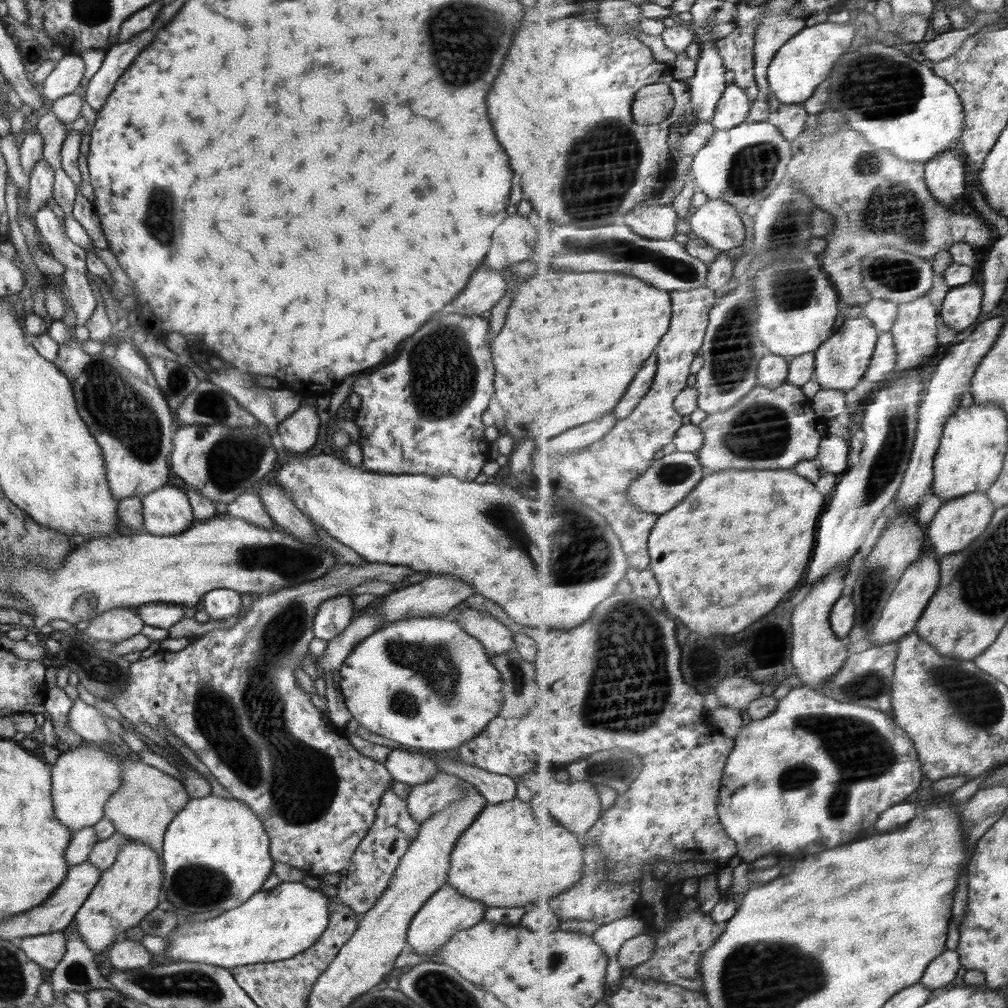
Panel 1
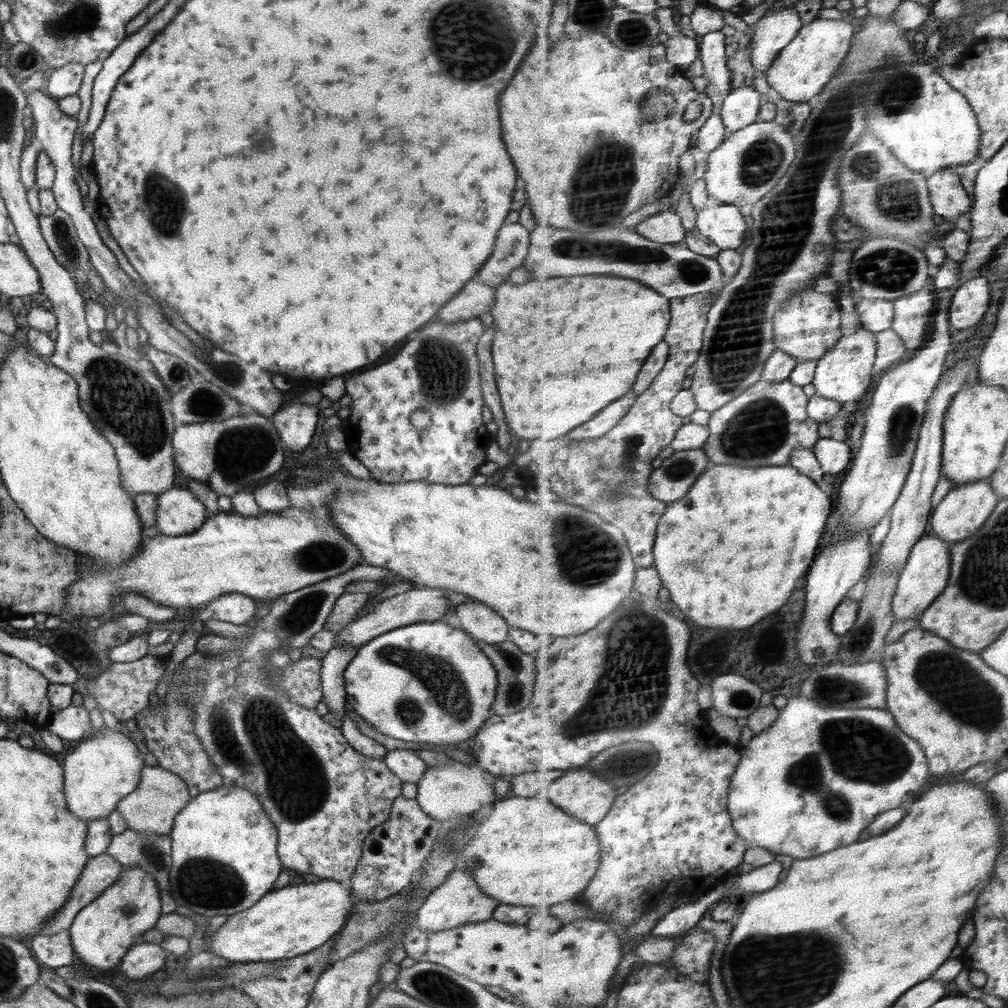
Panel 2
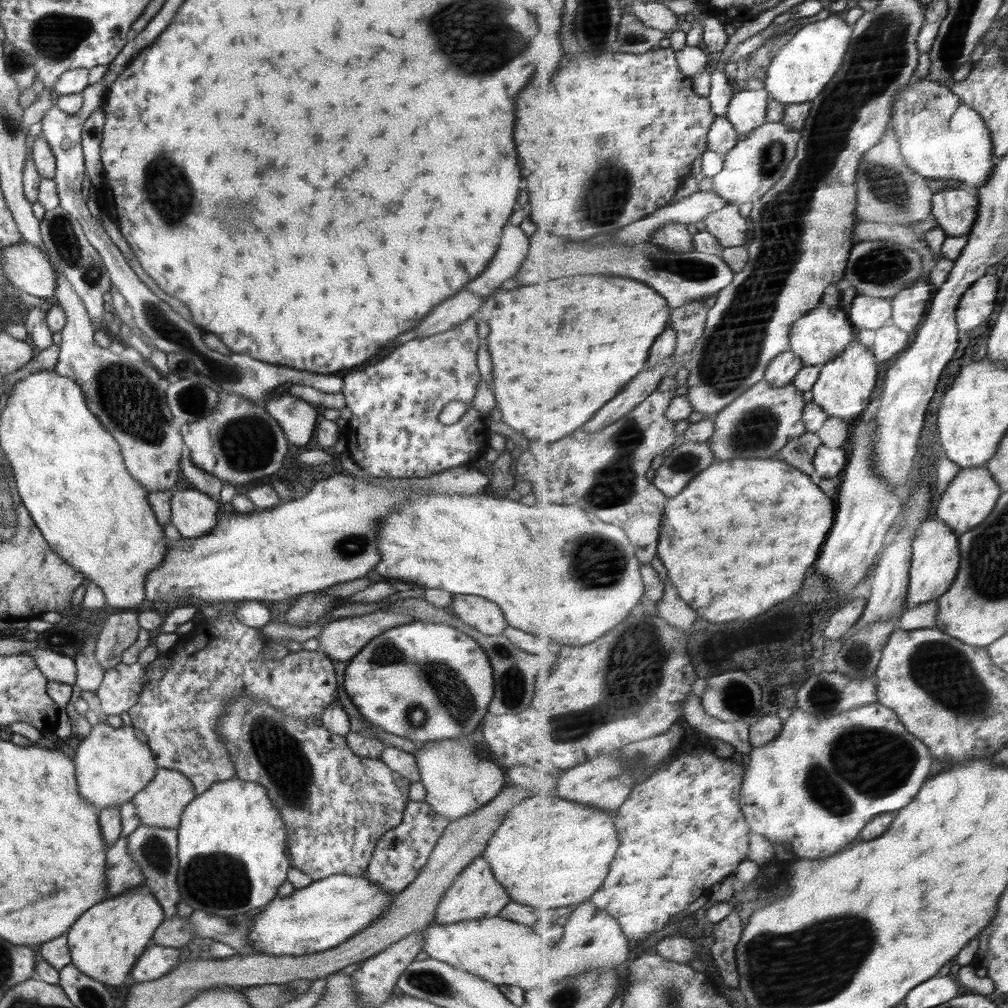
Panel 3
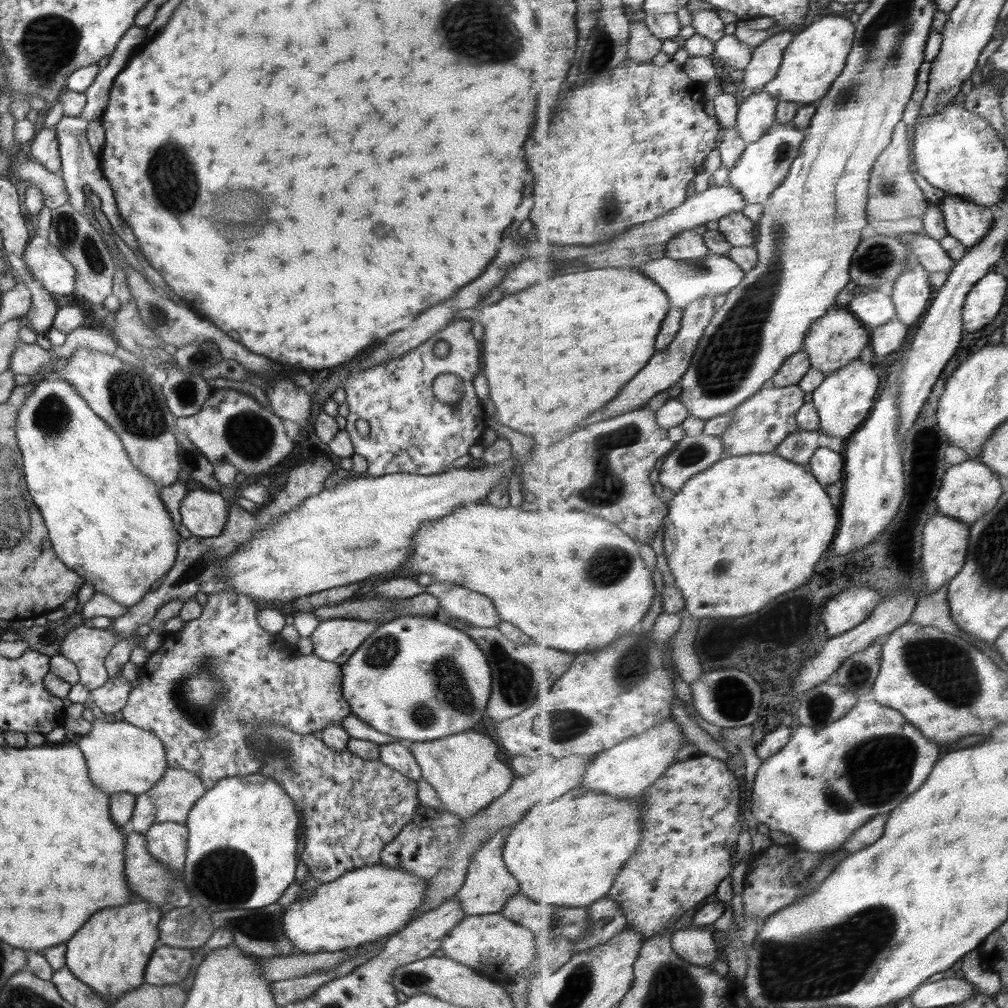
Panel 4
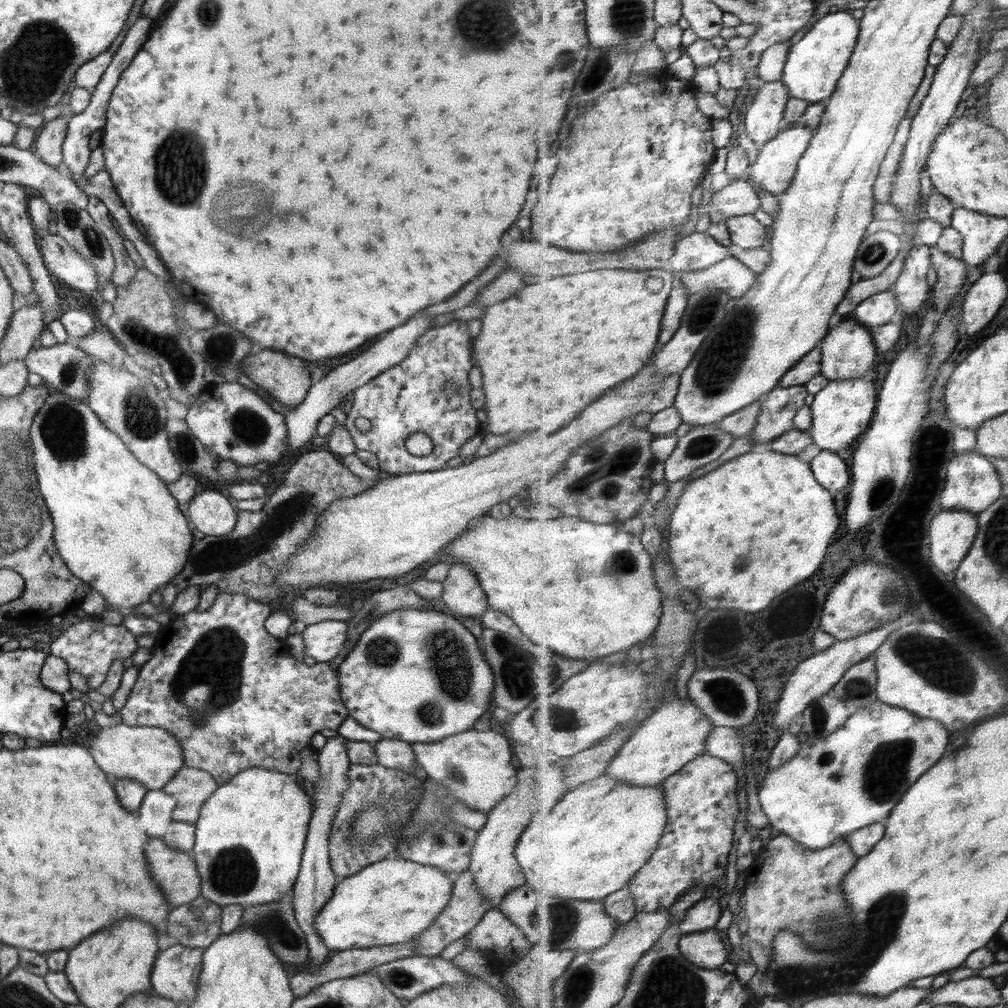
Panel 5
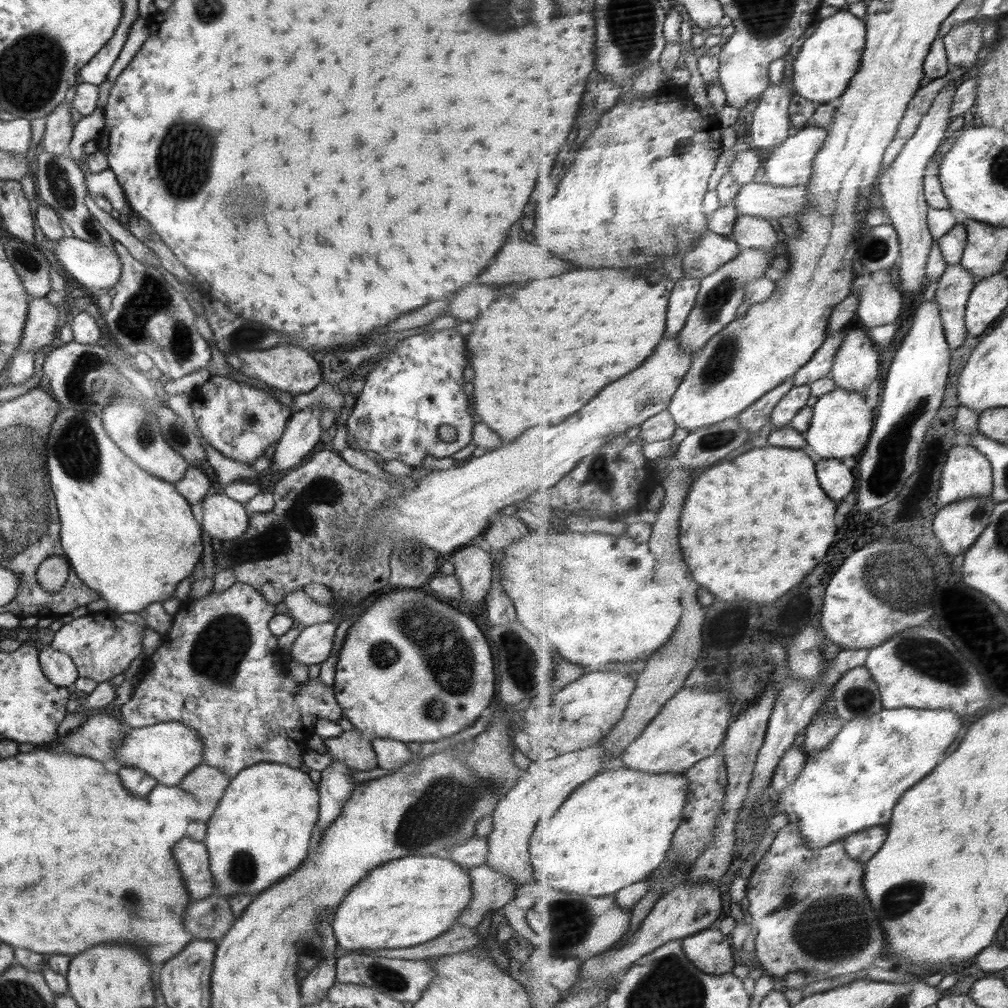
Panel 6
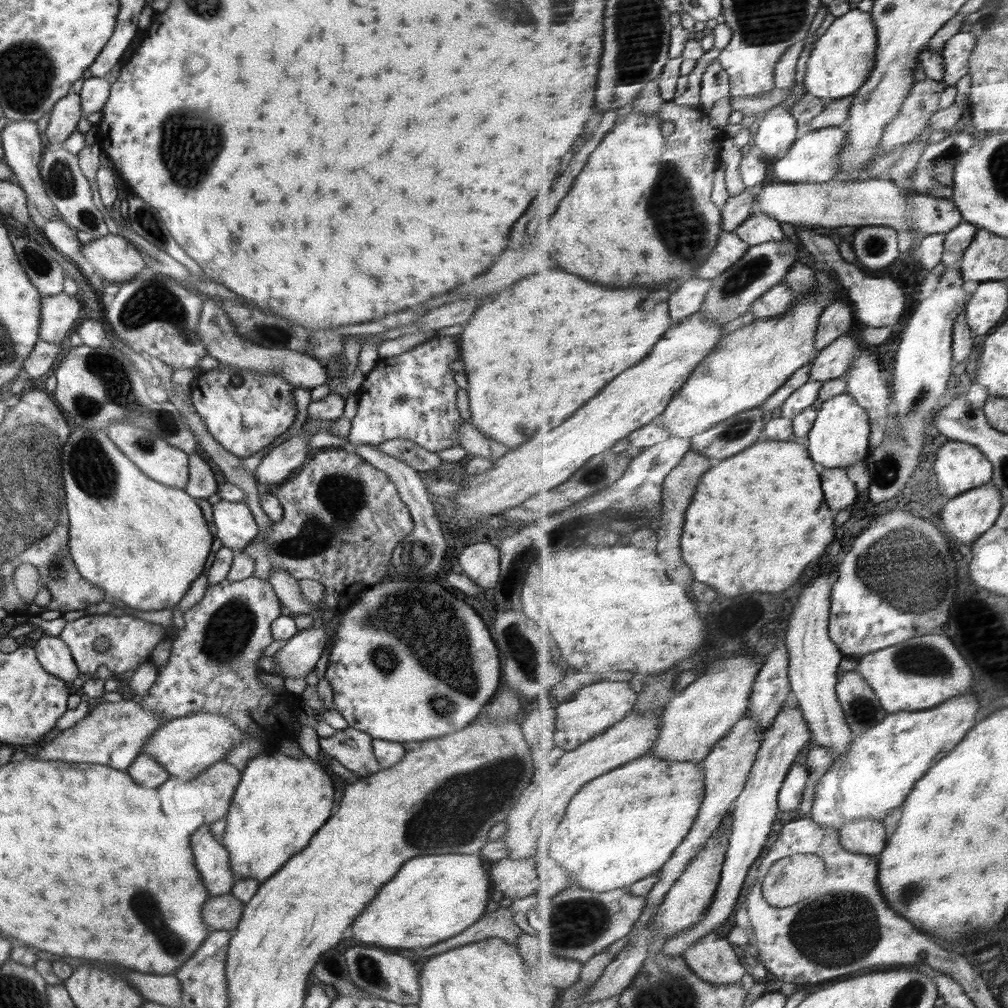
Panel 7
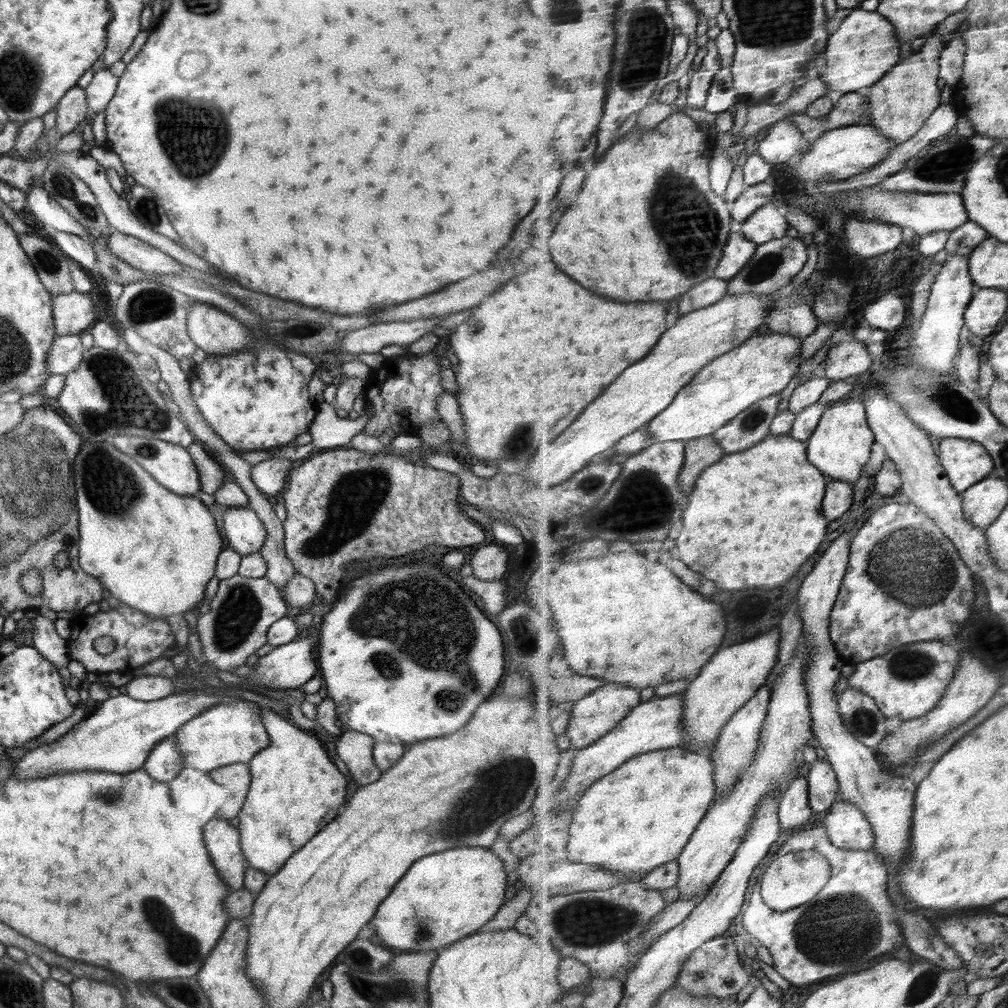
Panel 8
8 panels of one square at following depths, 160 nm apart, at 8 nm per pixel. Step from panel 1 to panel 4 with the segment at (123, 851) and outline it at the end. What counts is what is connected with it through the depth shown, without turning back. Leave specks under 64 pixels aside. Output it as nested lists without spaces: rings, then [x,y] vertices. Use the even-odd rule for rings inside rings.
[[[139,899],[124,906],[104,908],[102,912],[94,914],[80,928],[80,932],[76,932],[68,940],[65,967],[106,1002],[115,1002],[120,996],[137,989],[145,982],[146,965],[159,939],[157,926],[160,919],[160,909],[153,908],[150,902]]]

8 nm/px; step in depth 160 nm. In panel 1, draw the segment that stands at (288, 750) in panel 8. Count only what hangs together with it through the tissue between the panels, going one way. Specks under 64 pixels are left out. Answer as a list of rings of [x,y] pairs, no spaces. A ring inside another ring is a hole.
[[[212,794],[190,798],[164,834],[161,891],[174,907],[188,908],[192,914],[244,905],[273,873],[268,845],[268,834],[245,802]]]

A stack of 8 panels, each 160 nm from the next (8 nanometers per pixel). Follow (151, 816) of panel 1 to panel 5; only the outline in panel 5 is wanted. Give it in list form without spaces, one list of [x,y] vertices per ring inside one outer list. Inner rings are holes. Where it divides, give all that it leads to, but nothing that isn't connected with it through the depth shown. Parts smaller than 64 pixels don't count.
[[[183,765],[162,790],[177,800],[173,820],[195,824],[204,801],[218,787],[209,772]]]

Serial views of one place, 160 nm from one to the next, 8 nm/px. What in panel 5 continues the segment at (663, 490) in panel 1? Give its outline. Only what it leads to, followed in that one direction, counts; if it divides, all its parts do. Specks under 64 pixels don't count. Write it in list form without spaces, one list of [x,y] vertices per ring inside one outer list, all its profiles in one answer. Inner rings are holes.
[[[719,423],[694,427],[688,436],[681,437],[679,447],[665,462],[665,480],[669,484],[678,482],[722,458],[734,440],[736,437],[720,428]]]

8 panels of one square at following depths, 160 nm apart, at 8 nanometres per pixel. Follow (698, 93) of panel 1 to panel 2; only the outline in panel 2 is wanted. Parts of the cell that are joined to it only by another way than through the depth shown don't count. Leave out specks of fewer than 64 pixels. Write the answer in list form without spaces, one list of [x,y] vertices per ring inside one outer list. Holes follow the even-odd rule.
[[[721,31],[711,32],[701,42],[701,60],[704,64],[704,76],[710,80],[706,93],[715,102],[715,112],[722,112],[724,100],[732,92],[733,70],[729,67],[726,54],[726,34]]]

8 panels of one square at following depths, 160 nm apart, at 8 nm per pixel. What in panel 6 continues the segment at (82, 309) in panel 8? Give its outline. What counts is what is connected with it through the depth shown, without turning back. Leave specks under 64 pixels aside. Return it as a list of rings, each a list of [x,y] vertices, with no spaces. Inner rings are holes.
[[[46,297],[30,298],[27,319],[23,328],[18,352],[35,352],[44,346],[58,343],[58,306],[52,305]]]

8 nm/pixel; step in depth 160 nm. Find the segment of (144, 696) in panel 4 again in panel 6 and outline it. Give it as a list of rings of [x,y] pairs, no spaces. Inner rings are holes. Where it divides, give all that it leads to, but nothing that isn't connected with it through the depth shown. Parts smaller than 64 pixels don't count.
[[[236,581],[230,588],[220,593],[208,593],[206,596],[187,601],[182,604],[179,611],[173,616],[172,629],[163,636],[163,643],[158,647],[152,656],[148,656],[142,666],[143,676],[139,680],[139,685],[135,687],[133,695],[128,702],[120,708],[122,720],[128,726],[142,728],[152,724],[165,723],[170,721],[181,722],[196,730],[203,742],[203,759],[205,765],[217,768],[229,779],[234,778],[241,770],[258,763],[278,763],[298,768],[302,764],[302,756],[308,748],[308,739],[315,733],[315,724],[320,718],[332,720],[338,723],[343,717],[342,709],[335,699],[333,685],[327,686],[320,681],[319,677],[308,679],[306,682],[296,682],[287,676],[286,661],[282,665],[276,665],[276,661],[283,655],[277,647],[277,636],[268,630],[268,622],[276,614],[275,605],[268,602],[264,596],[252,585]]]

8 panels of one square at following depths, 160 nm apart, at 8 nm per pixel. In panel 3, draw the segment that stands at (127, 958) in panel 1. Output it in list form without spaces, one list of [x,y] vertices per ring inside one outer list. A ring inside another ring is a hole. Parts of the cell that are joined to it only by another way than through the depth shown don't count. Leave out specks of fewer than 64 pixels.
[[[151,943],[140,955],[140,959],[132,967],[130,974],[138,983],[158,980],[180,964],[178,956],[180,956],[180,951],[177,948]]]

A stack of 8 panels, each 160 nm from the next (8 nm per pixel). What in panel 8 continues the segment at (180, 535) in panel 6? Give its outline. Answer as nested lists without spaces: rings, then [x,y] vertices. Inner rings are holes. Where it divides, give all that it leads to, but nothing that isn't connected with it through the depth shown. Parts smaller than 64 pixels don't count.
[[[83,441],[81,449],[74,459],[74,484],[76,484],[76,494],[78,494],[76,500],[78,500],[78,512],[80,512],[79,565],[82,570],[87,575],[96,577],[111,592],[111,596],[145,615],[166,617],[172,616],[172,614],[186,614],[189,610],[195,610],[204,598],[207,584],[215,575],[217,558],[222,550],[222,536],[216,527],[210,508],[204,505],[198,496],[170,492],[153,480],[152,475],[146,472],[131,456],[120,452],[112,444],[106,444],[106,442],[98,444],[98,442]]]

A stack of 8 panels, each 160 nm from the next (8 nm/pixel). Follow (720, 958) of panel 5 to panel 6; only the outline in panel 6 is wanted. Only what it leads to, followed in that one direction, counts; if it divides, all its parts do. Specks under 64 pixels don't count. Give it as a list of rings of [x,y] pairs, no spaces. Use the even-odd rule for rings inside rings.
[[[710,928],[684,939],[683,947],[690,960],[704,973],[731,974],[736,968],[735,947],[728,934]]]

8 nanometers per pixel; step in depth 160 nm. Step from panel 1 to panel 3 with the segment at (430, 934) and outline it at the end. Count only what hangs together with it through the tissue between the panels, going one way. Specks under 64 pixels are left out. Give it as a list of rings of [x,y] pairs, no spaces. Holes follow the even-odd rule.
[[[478,856],[470,865],[466,866],[456,880],[450,884],[450,889],[444,893],[440,905],[436,908],[435,920],[438,925],[457,923],[463,920],[492,918],[511,902],[504,888],[496,882],[496,878],[488,866],[488,862]]]

